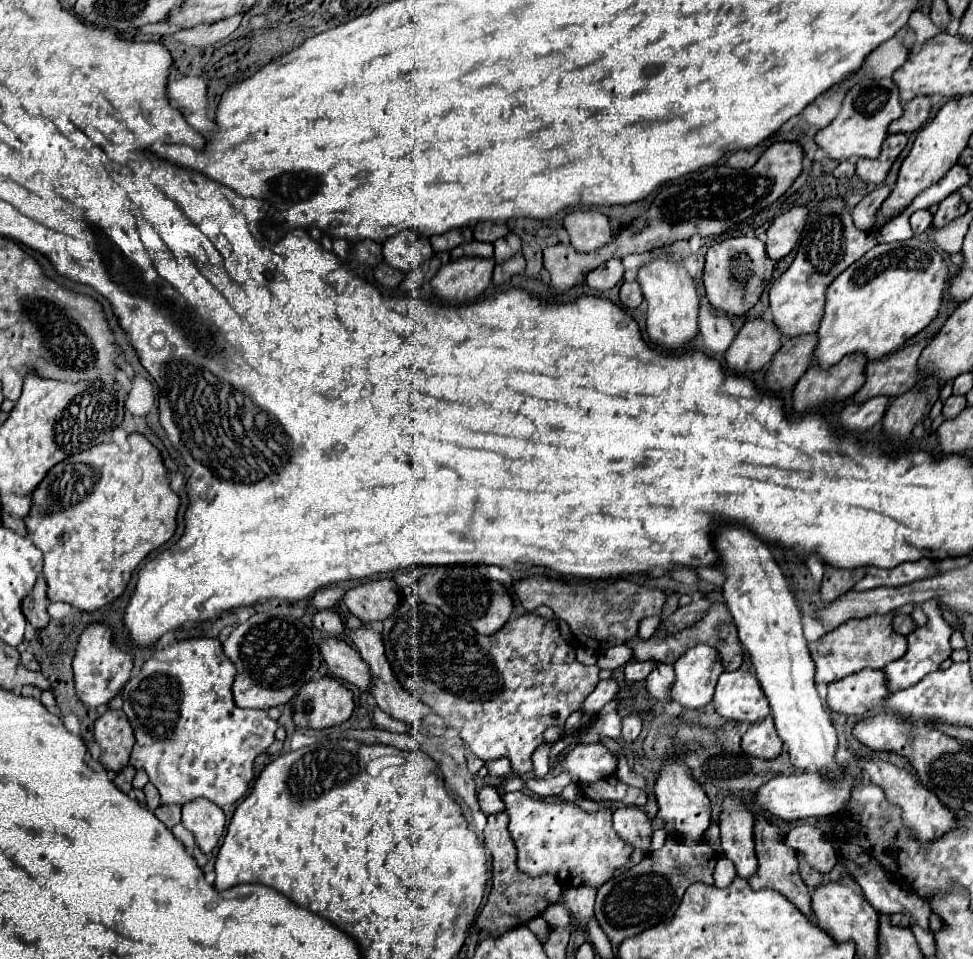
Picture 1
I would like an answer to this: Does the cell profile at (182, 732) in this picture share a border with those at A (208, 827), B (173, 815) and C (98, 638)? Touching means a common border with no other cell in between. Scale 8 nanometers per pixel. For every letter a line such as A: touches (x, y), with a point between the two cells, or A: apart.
A: touches (204, 798)
B: touches (171, 804)
C: touches (126, 682)

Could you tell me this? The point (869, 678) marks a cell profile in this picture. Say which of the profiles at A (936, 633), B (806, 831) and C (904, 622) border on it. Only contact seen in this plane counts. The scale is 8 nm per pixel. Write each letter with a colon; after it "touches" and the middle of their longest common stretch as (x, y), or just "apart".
A: touches (885, 680)
B: apart
C: apart

